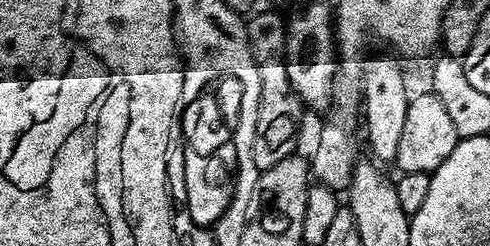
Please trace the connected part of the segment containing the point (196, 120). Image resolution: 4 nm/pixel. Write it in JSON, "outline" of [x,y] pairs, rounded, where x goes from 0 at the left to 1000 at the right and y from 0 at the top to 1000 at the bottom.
{"outline":[[[429,382],[384,411],[365,472],[365,537],[373,545],[373,756],[380,874],[400,915],[431,915],[445,894],[476,801],[476,699],[484,679],[473,533],[459,504],[445,415]]]}

